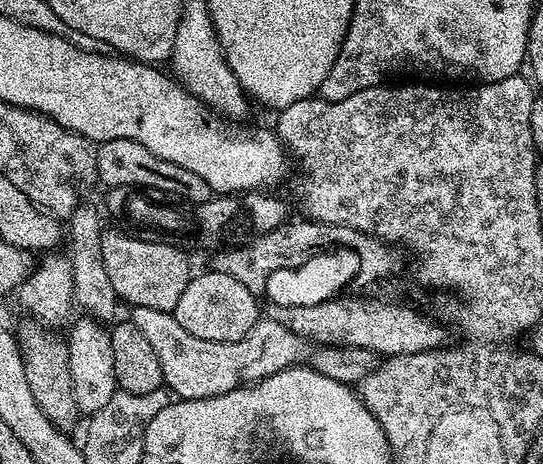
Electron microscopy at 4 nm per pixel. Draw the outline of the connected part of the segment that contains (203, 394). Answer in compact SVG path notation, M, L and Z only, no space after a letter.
M148 307L131 308L129 319L145 334L149 346L153 346L157 362L161 362L163 383L172 393L175 391L174 395L180 400L209 398L264 380L286 368L302 365L313 351L307 338L297 335L276 318L260 318L249 334L237 338L237 342L209 342L197 338L197 334L189 334L189 330L177 322L174 314Z

